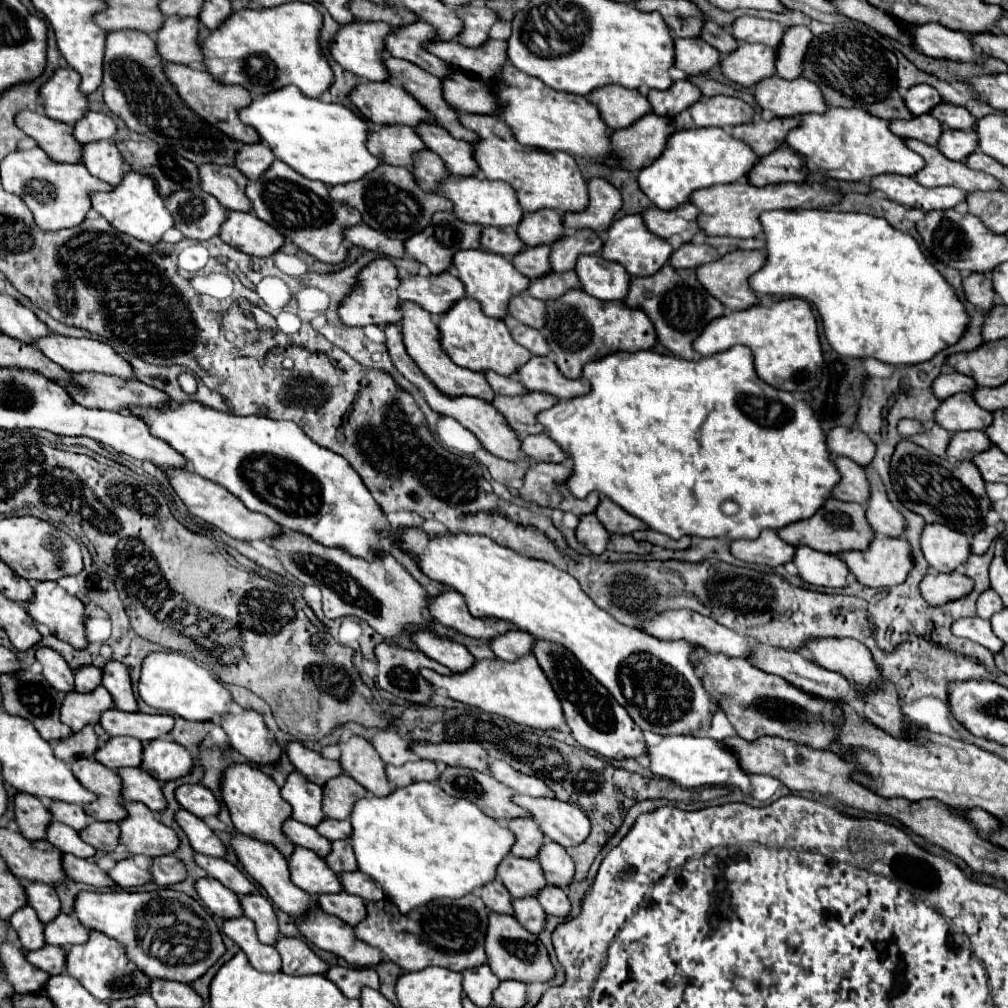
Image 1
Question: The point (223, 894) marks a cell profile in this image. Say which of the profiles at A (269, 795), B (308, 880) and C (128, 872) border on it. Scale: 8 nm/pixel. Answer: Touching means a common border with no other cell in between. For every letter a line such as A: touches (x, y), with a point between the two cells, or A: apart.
A: apart
B: apart
C: apart

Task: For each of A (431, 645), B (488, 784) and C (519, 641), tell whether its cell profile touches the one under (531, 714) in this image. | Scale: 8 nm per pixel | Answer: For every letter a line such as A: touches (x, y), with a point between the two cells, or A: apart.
A: touches (465, 669)
B: apart
C: touches (514, 660)

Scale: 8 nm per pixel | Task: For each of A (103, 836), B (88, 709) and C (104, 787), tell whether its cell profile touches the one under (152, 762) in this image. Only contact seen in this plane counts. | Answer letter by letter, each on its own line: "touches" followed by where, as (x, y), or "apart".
A: apart
B: apart
C: apart

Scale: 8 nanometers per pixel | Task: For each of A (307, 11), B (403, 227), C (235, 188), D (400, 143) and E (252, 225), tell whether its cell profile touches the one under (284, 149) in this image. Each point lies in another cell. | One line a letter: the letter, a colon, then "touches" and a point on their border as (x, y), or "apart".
A: touches (285, 87)
B: touches (359, 179)
C: apart
D: touches (369, 149)
E: apart

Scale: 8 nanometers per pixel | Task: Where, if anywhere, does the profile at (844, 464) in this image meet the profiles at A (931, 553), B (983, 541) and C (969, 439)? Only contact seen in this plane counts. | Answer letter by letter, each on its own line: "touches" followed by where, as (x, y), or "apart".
A: apart
B: apart
C: apart

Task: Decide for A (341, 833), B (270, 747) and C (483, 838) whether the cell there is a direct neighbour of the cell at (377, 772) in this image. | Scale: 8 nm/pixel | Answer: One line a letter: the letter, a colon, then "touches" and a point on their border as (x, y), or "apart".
A: apart
B: apart
C: touches (381, 797)

